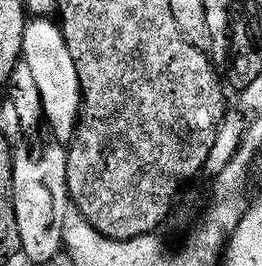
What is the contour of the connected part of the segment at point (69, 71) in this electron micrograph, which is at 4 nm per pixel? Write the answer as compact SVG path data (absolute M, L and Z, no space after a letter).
M47 16L32 17L23 33L22 59L33 72L43 106L42 117L46 125L51 125L51 130L55 133L54 141L59 144L70 143L77 130L83 97L79 91L77 68L73 64L73 56L69 56L60 23L55 20L50 22Z

